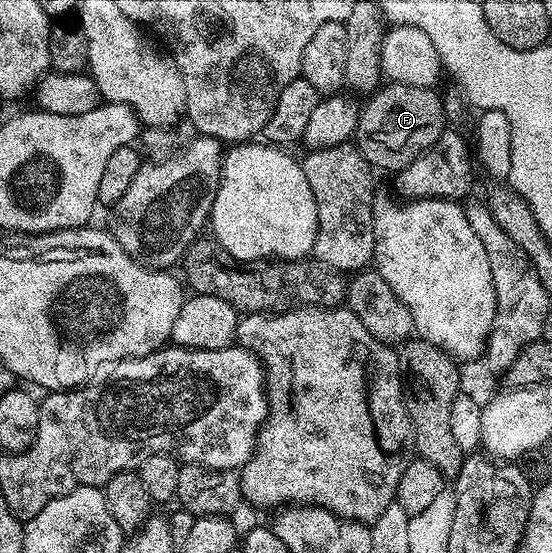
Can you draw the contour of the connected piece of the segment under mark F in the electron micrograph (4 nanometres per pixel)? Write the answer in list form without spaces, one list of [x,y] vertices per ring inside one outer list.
[[[387,82],[365,100],[367,103],[358,113],[358,127],[354,131],[353,142],[371,168],[379,172],[400,172],[432,145],[436,145],[448,127],[442,99],[436,92],[429,87]]]

